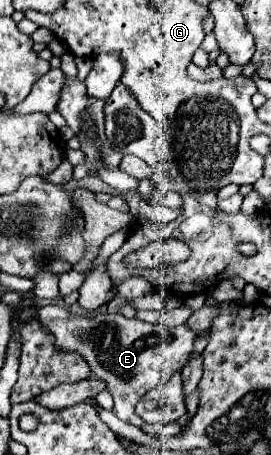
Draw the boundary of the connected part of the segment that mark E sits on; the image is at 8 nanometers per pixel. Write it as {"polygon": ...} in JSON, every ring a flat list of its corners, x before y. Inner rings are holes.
{"polygon":[[60,309,60,329,50,331,56,337,56,349,66,353,80,353,92,373,108,383,108,391,114,397,114,413,136,427,142,427,144,421,136,417,136,403,148,391,164,381,168,381,170,373,182,369,192,353,192,341,196,333,192,333,186,325,178,325,172,331,160,325,152,325,140,319,128,319,120,313,112,315,106,311,96,311,92,315,70,315]]}

